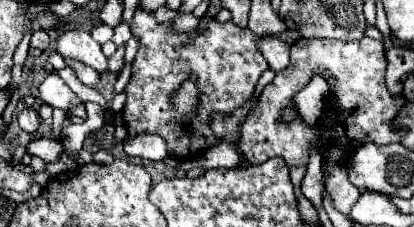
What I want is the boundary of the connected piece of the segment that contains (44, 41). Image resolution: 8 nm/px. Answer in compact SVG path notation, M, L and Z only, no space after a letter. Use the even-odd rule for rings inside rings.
M33 28L31 32L31 46L33 48L39 48L39 50L45 50L49 46L49 34L41 28Z

